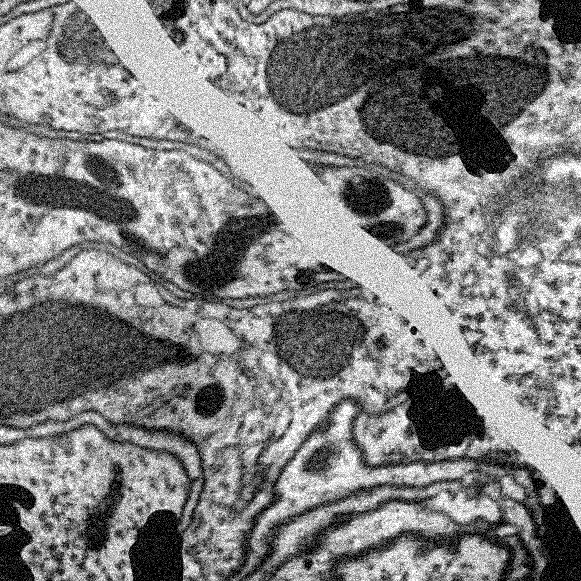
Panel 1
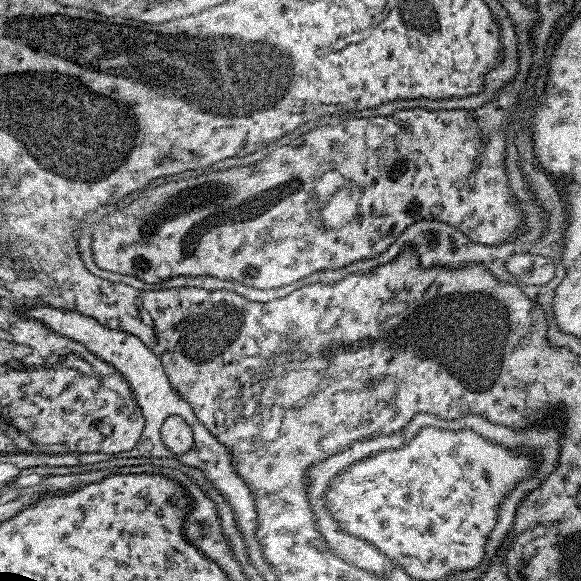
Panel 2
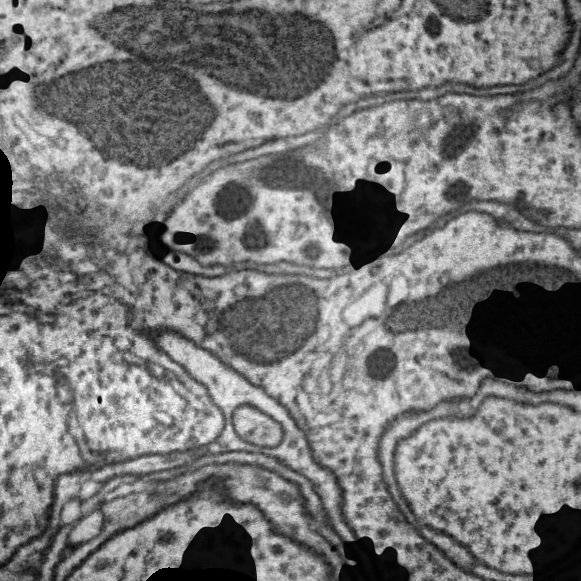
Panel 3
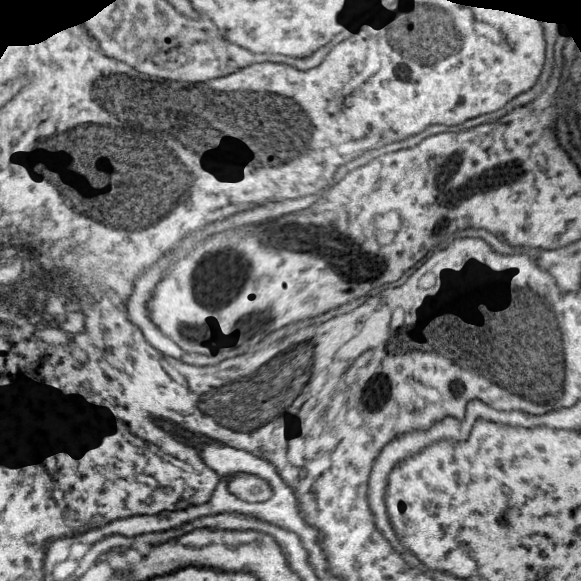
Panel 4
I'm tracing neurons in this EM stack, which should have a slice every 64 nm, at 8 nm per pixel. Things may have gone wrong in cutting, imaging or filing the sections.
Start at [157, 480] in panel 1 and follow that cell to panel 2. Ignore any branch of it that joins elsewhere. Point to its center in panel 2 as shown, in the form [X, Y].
[429, 507]

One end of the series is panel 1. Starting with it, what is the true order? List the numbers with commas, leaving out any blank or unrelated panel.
1, 4, 3, 2

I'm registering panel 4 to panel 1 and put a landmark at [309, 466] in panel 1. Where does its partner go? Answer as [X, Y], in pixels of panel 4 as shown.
[265, 493]

